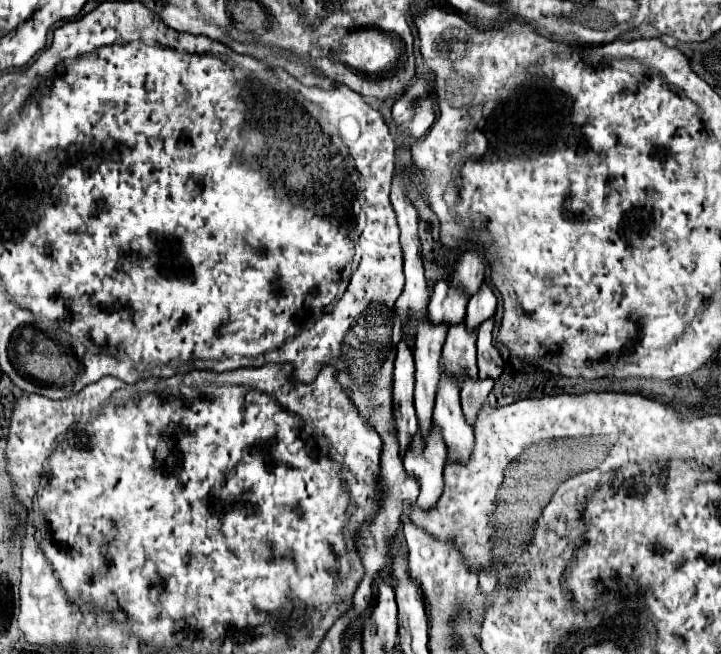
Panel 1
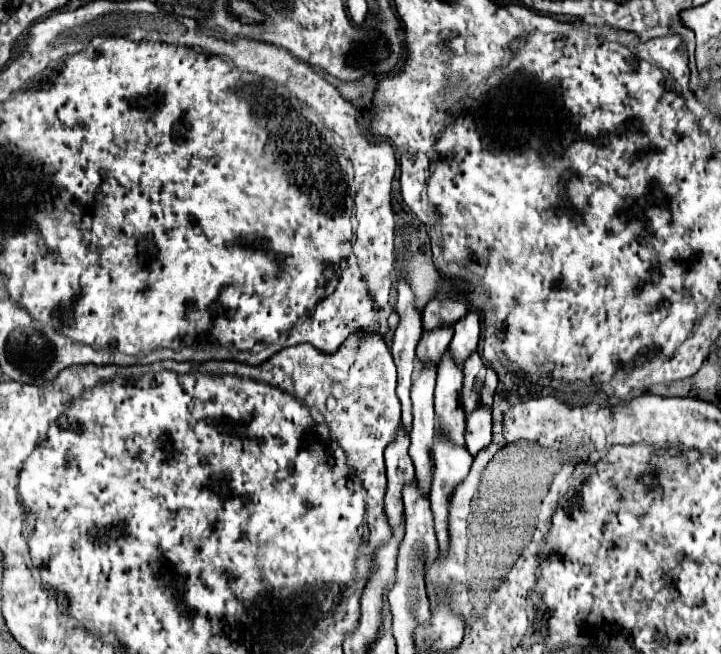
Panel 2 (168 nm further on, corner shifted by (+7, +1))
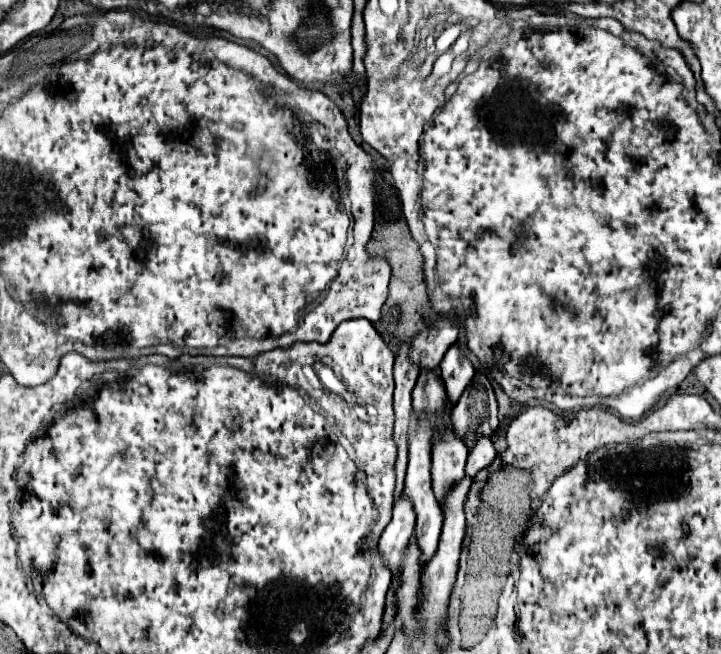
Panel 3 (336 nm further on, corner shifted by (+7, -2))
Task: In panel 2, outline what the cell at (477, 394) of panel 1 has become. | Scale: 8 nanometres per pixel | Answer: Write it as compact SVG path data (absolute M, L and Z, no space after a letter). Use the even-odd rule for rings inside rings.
M474 409L466 417L466 445L476 457L492 441L492 415L490 409Z

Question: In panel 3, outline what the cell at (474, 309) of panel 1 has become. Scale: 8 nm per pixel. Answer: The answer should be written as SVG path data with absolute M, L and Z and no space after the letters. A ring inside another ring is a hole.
M452 344L450 350L446 352L444 360L440 362L440 376L446 386L446 394L452 402L458 402L460 394L464 388L470 384L474 376L474 366L472 362L462 354L458 344Z

